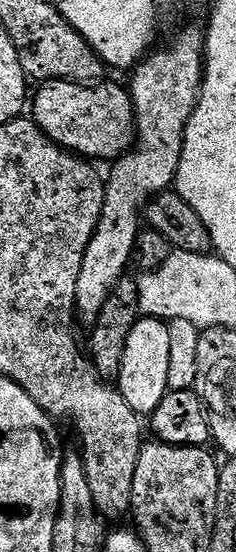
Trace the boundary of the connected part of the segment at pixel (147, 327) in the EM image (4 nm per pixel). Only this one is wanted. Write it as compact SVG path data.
M141 316L132 324L124 342L124 359L119 376L124 377L124 385L119 386L120 393L135 413L151 415L170 392L170 347L172 346L172 327L167 320L159 317Z

